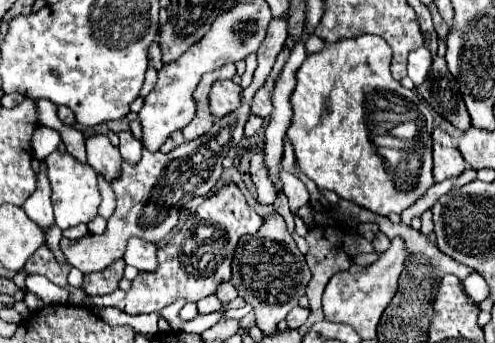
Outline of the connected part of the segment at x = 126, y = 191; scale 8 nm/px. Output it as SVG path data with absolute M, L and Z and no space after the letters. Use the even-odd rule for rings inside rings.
M271 20L265 40L261 42L261 48L257 52L257 70L253 76L253 82L243 90L241 94L241 106L233 112L229 112L223 118L217 118L213 128L191 142L183 142L175 150L163 154L163 152L151 152L143 148L143 156L137 164L131 164L123 160L121 164L121 176L111 182L111 188L117 198L117 208L107 220L105 232L99 234L87 234L79 240L61 240L61 250L67 258L67 262L81 272L97 272L109 266L113 260L121 258L127 248L127 240L137 236L147 242L161 242L177 224L177 216L181 206L185 206L193 196L207 194L221 176L221 162L225 154L235 146L237 138L243 138L243 126L251 114L251 100L259 92L261 86L265 86L269 72L273 70L275 58L281 52L283 44L287 40L287 20Z

